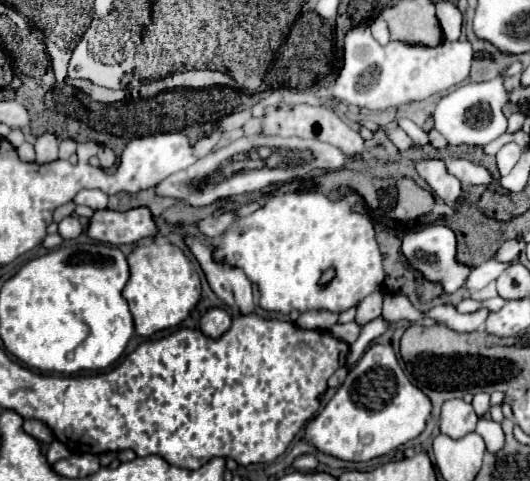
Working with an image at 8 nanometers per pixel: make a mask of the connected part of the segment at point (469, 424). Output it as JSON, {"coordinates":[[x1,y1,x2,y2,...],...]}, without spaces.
{"coordinates":[[451,399,443,403,439,421,441,433,449,435,451,439,461,439,467,433,475,431,475,425,477,425,477,415,473,411,473,405,465,403,463,399]]}

